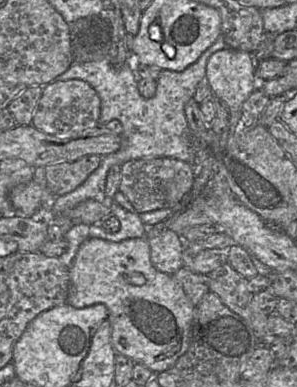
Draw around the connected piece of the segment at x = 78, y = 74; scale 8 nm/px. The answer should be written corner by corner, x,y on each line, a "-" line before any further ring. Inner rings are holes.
220,34
217,40
185,70
177,72
163,69
157,80
156,92
151,98
144,98
139,93
137,86
139,78
135,74
132,60
118,69
112,66
108,58
85,63
74,62
63,74
54,79
54,81
79,79
87,82
100,97
99,126
104,126
111,120
118,120
123,127
123,133
120,135
122,138
120,149
102,157
98,168
80,186
70,193
53,198
49,207
45,207
40,212
46,214
46,217
49,218
49,225
58,224
63,230
63,236
68,247
58,258
66,268
72,265
80,245
87,239
100,238
111,242
120,242
125,239
146,236
148,228
140,219
139,214
127,211
116,202
109,204
111,213
120,221
120,228
115,233
105,231
99,223
90,225
74,223
64,217
64,213
89,199
108,203
105,184
108,171
113,165
121,166
130,160
170,157
195,166
194,136
187,123
185,105
193,98
196,88
205,77
206,65
210,56
227,47
223,36

